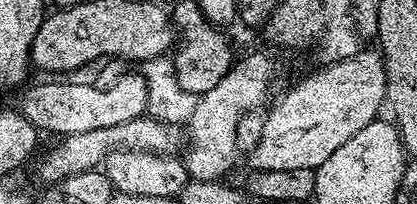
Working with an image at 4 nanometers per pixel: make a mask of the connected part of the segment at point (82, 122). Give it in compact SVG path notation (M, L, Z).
M139 72L128 73L105 89L95 89L92 85L72 80L76 79L48 79L45 85L23 90L23 117L37 131L44 132L45 129L55 135L74 135L82 131L98 131L102 127L118 127L118 123L130 123L130 119L145 116L147 83Z

